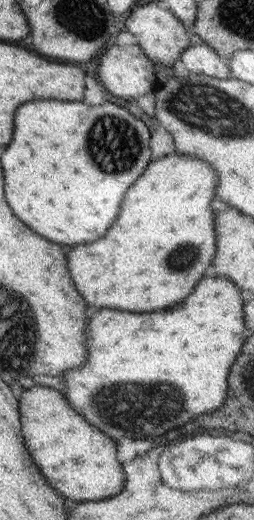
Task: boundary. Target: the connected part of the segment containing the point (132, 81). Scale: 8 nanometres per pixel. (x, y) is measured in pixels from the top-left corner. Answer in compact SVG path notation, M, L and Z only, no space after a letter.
M139 45L112 46L102 54L98 76L114 96L134 101L159 86L152 62Z

